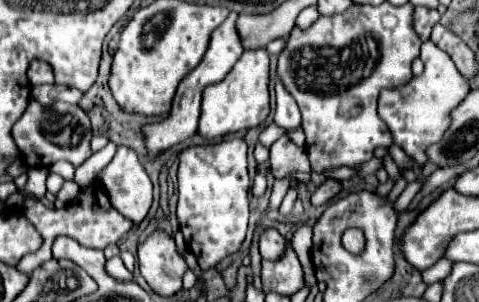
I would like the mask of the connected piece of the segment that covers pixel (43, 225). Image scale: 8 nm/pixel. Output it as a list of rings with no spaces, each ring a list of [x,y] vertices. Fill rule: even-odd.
[[[93,184],[93,186],[83,188],[79,192],[79,196],[75,200],[71,200],[63,208],[47,208],[43,202],[31,198],[31,200],[27,200],[23,204],[23,210],[21,212],[39,230],[39,234],[43,236],[43,246],[35,254],[25,256],[17,264],[17,268],[21,272],[25,272],[25,274],[31,274],[37,266],[41,266],[43,262],[47,262],[51,258],[51,246],[53,246],[53,240],[57,236],[69,236],[69,238],[77,240],[79,244],[83,244],[85,248],[105,248],[109,244],[119,242],[135,226],[129,218],[125,218],[121,212],[117,212],[109,204],[109,198],[105,196],[105,190],[99,184]]]

